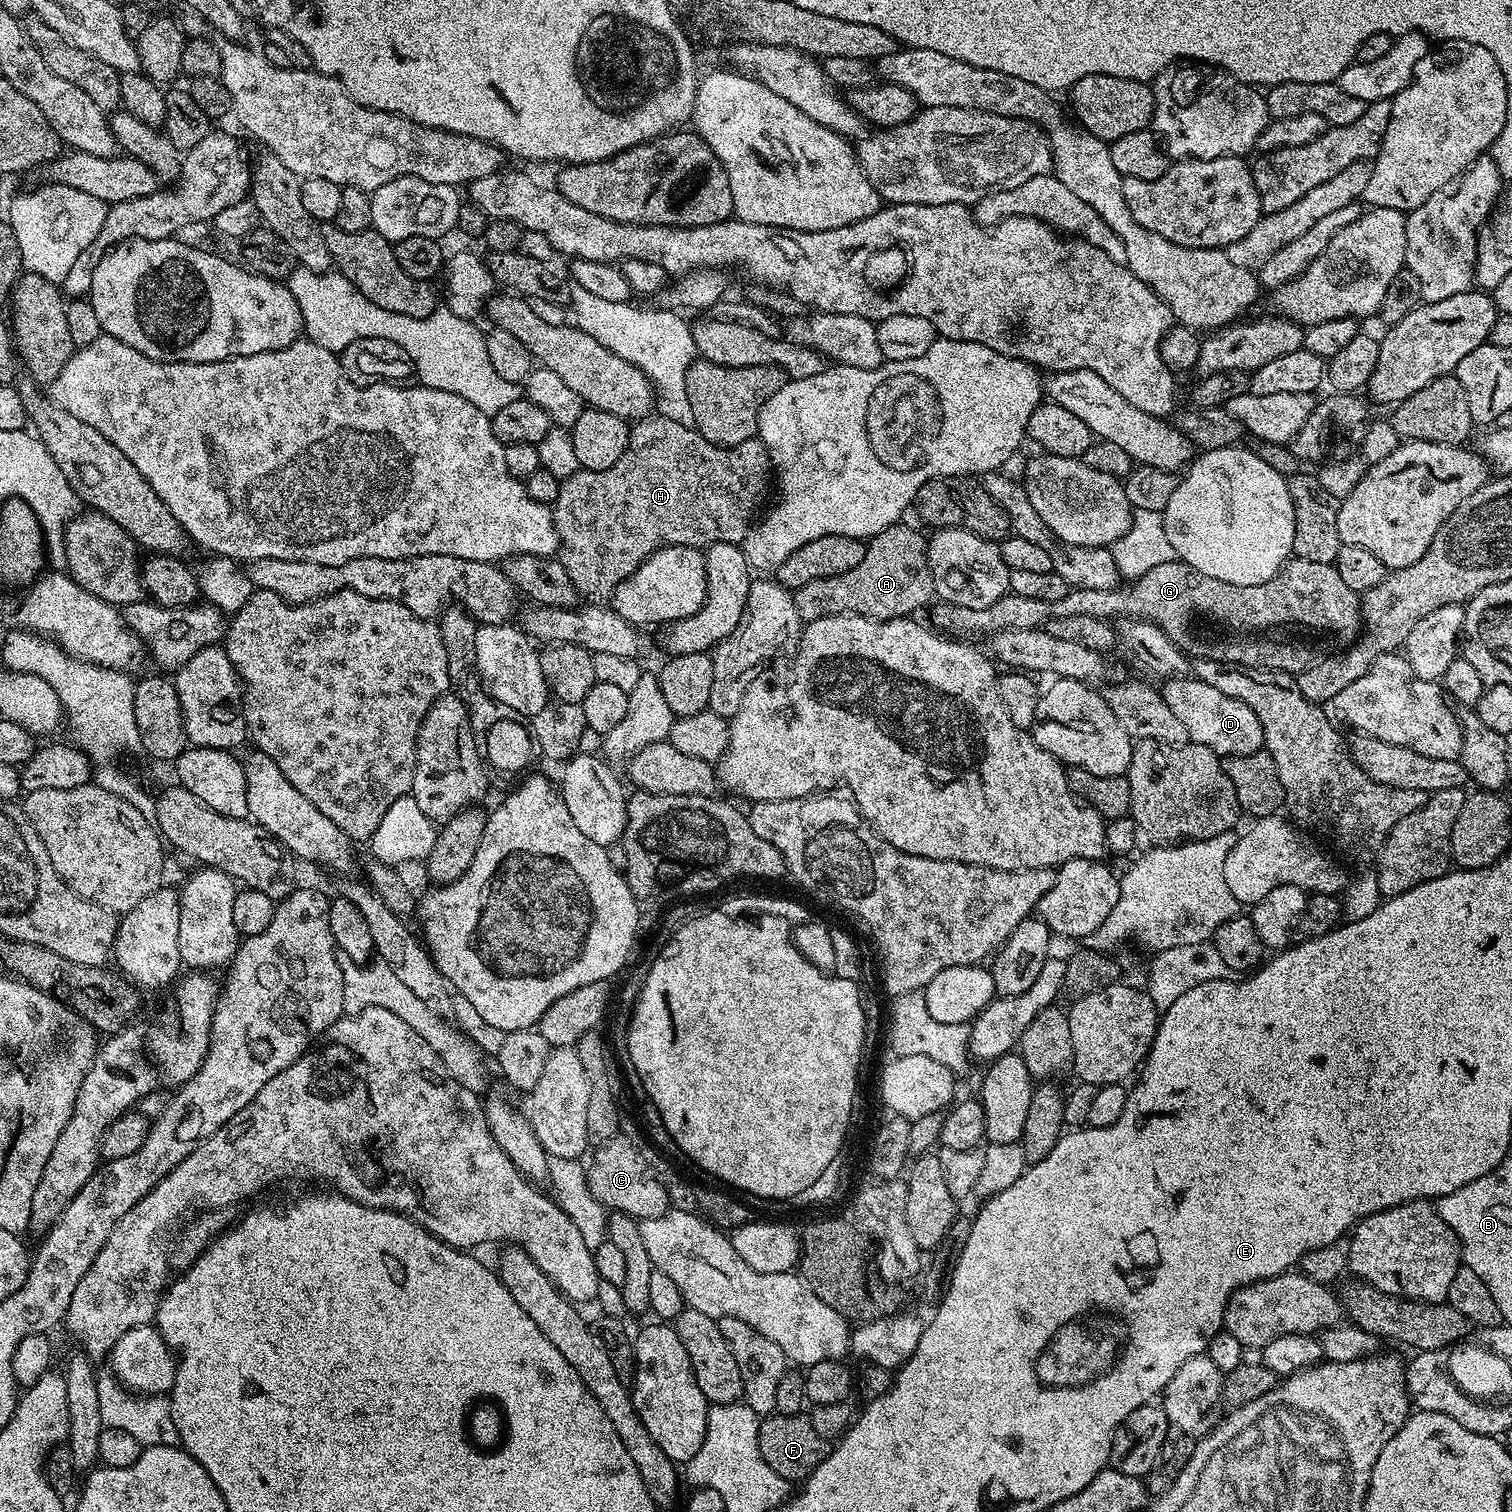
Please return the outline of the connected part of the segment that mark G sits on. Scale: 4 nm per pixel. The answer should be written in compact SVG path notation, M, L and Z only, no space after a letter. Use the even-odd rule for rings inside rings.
M1174 558L1170 562L1162 562L1162 566L1154 566L1154 570L1146 570L1146 574L1142 574L1127 586L1129 588L1117 586L1110 590L1074 588L1069 590L1066 598L1054 602L1051 606L1046 602L1034 602L1034 598L1022 598L1011 594L1003 596L994 606L982 610L970 610L957 604L940 602L931 609L931 612L933 611L933 621L931 620L931 623L937 629L950 634L964 634L960 632L988 632L987 634L992 634L1002 628L1041 627L1044 621L1049 619L1050 612L1052 616L1090 614L1091 616L1097 616L1099 620L1109 622L1115 621L1117 618L1128 617L1137 620L1149 620L1152 624L1157 624L1186 654L1191 653L1196 658L1206 654L1206 660L1219 660L1237 666L1243 666L1248 660L1258 660L1260 658L1260 646L1254 648L1256 652L1252 652L1252 642L1256 642L1256 636L1252 636L1250 632L1254 632L1254 630L1260 630L1260 628L1266 628L1266 626L1272 626L1272 624L1302 622L1302 620L1306 624L1326 626L1326 628L1342 628L1342 626L1350 626L1350 622L1352 622L1352 626L1362 624L1360 614L1361 597L1342 582L1335 564L1306 562L1299 558L1289 559L1276 576L1262 585L1231 585L1230 582L1218 581L1216 578L1198 573L1190 565ZM1240 636L1244 636L1246 640L1238 642Z

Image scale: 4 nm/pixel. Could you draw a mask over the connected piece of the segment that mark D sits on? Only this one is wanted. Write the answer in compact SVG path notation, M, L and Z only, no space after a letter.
M1191 675L1178 676L1167 681L1162 688L1166 706L1186 726L1186 734L1193 744L1206 746L1217 756L1241 756L1254 754L1264 748L1262 724L1258 722L1258 714L1246 706L1238 698L1230 698L1222 694L1222 690L1214 690L1204 680L1197 680Z

